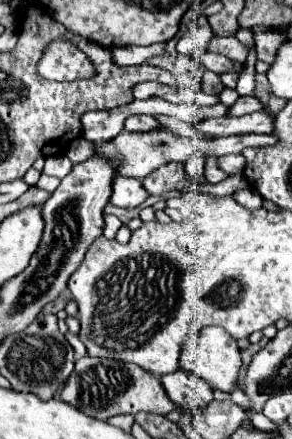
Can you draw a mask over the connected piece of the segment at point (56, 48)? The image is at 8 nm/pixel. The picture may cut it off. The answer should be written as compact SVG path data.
M54 41L38 63L38 73L52 81L74 81L94 75L94 65L68 41Z

